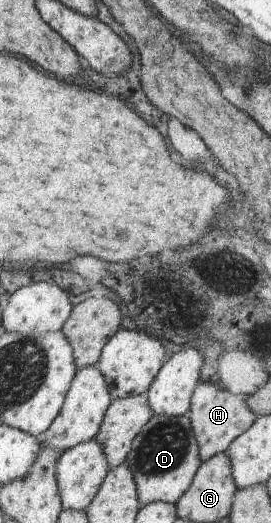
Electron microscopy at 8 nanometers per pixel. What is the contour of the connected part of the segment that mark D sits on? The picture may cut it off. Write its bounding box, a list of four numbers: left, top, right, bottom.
[126,414,202,507]

